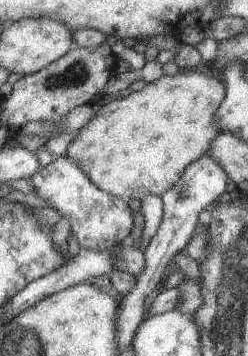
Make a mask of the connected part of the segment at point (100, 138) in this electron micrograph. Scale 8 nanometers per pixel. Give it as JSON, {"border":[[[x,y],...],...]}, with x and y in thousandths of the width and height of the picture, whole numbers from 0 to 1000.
{"border":[[[810,188],[778,197],[714,197],[694,213],[669,213],[653,208],[649,216],[621,222],[617,228],[589,230],[573,250],[540,258],[500,258],[488,267],[472,267],[460,275],[460,284],[411,295],[399,301],[399,312],[302,371],[302,379],[286,399],[274,402],[262,427],[254,427],[254,441],[270,441],[270,447],[286,447],[286,452],[302,452],[319,469],[327,469],[327,480],[351,492],[351,503],[367,508],[367,514],[383,517],[383,525],[399,531],[399,537],[415,537],[415,542],[435,542],[448,551],[484,553],[500,567],[512,567],[516,559],[577,559],[589,548],[629,548],[645,551],[661,537],[673,537],[694,520],[714,514],[714,503],[754,463],[762,463],[774,452],[802,447],[819,433],[835,427],[843,419],[843,407],[851,407],[851,396],[867,390],[867,382],[883,374],[875,368],[875,351],[859,346],[859,317],[867,317],[867,306],[883,301],[891,281],[903,270],[903,230],[875,208],[851,205],[851,199],[835,188]]]}

